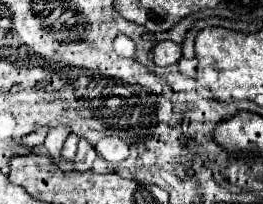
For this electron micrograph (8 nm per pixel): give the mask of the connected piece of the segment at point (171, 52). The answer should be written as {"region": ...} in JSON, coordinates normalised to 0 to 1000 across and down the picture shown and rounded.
{"region":[[[650,196],[597,206],[597,216],[574,235],[574,294],[582,294],[582,314],[597,314],[597,324],[673,314],[681,284],[688,284],[688,225],[665,216],[665,206],[650,206]]]}

